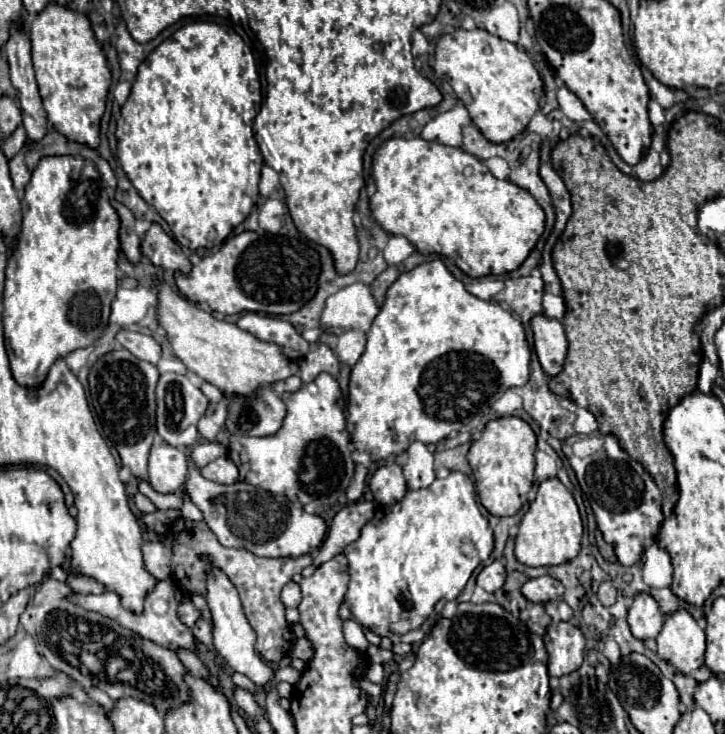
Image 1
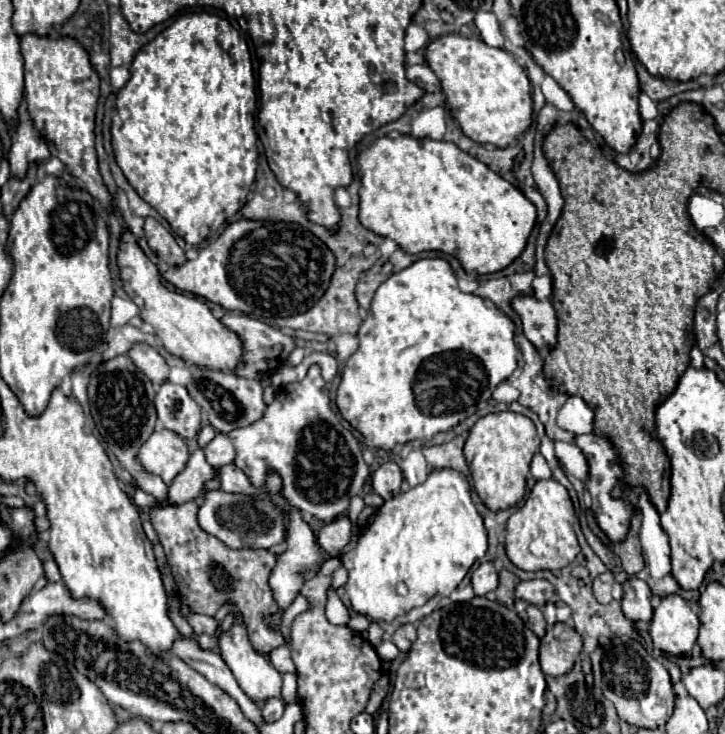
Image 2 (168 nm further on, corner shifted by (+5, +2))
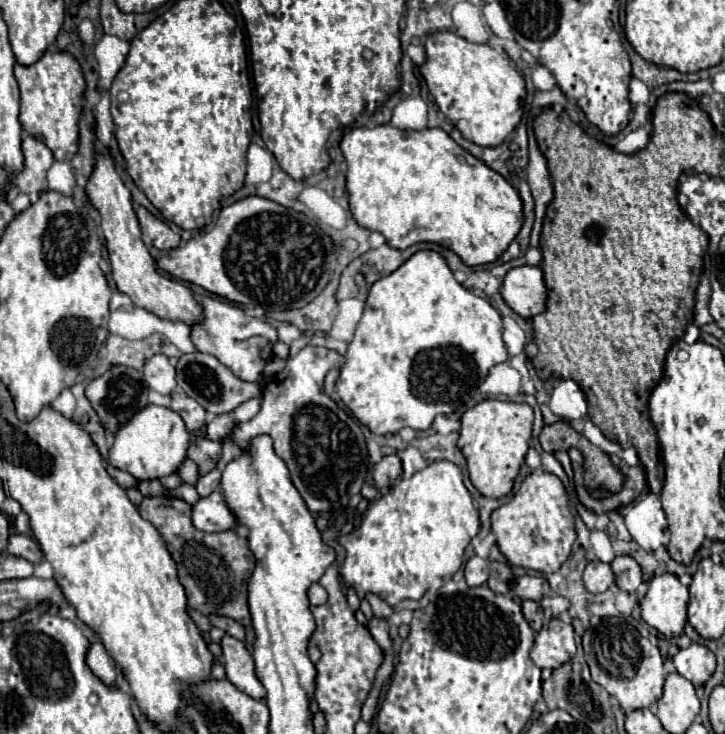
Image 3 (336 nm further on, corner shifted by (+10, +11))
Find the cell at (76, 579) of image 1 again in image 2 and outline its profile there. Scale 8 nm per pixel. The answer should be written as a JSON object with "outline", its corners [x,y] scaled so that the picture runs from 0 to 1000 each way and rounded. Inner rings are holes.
{"outline":[[[63,762],[58,764],[58,772],[61,772],[61,783],[66,792],[83,792],[83,781],[80,781],[80,770],[74,762]]]}

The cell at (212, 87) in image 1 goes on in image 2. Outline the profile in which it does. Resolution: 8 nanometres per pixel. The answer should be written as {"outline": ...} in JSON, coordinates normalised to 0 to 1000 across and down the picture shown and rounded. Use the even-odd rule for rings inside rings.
{"outline":[[[287,15],[257,18],[257,20],[248,20],[234,37],[218,45],[218,50],[212,50],[188,72],[179,99],[182,99],[179,110],[163,124],[163,138],[160,138],[163,157],[154,162],[154,200],[160,219],[171,233],[174,244],[179,247],[179,252],[188,257],[188,263],[234,304],[240,320],[251,323],[262,334],[276,334],[281,326],[292,323],[306,307],[312,307],[312,301],[339,277],[342,263],[350,252],[350,238],[356,228],[356,184],[350,176],[353,113],[348,102],[342,61],[331,53],[328,42],[312,26]]]}

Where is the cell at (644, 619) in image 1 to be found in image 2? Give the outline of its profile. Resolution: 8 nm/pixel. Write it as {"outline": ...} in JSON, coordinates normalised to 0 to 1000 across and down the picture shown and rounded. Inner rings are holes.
{"outline":[[[869,786],[861,800],[861,813],[858,813],[858,832],[866,843],[872,846],[897,846],[899,843],[899,805],[897,800],[880,789]]]}

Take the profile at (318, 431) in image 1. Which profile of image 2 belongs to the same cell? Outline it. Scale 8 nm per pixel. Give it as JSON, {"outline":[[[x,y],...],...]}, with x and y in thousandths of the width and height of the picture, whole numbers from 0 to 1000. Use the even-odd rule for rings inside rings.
{"outline":[[[430,497],[414,522],[383,530],[367,563],[350,579],[323,584],[314,595],[326,609],[323,634],[331,636],[353,663],[364,661],[370,639],[381,639],[392,655],[392,683],[406,693],[430,699],[447,713],[480,696],[483,680],[499,672],[510,647],[494,598],[483,584],[472,582],[455,554],[450,519],[439,497]]]}

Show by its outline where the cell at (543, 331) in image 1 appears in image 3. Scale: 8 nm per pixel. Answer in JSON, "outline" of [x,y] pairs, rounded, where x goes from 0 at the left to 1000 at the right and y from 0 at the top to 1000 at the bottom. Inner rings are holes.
{"outline":[[[716,362],[702,368],[691,392],[691,403],[702,420],[724,436],[732,436],[732,431],[752,425],[754,392],[746,365]]]}

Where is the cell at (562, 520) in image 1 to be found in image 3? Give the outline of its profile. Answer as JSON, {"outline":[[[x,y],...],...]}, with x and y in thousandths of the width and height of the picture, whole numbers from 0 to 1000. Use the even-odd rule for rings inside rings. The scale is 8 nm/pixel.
{"outline":[[[732,643],[705,684],[677,700],[677,722],[686,730],[688,749],[705,768],[749,782],[766,779],[782,763],[788,741],[796,733],[782,670],[774,654],[757,643]]]}

